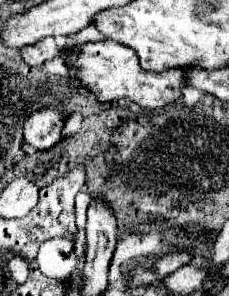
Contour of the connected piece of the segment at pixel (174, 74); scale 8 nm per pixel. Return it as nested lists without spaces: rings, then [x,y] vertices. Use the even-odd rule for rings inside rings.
[[[87,42],[79,46],[79,58],[71,62],[71,66],[77,70],[77,78],[101,100],[111,102],[119,98],[127,98],[141,108],[157,110],[165,108],[167,104],[173,104],[177,98],[181,98],[181,88],[185,82],[185,70],[165,70],[165,72],[149,72],[139,66],[139,58],[135,50],[129,50],[129,46],[121,46],[117,42]]]

